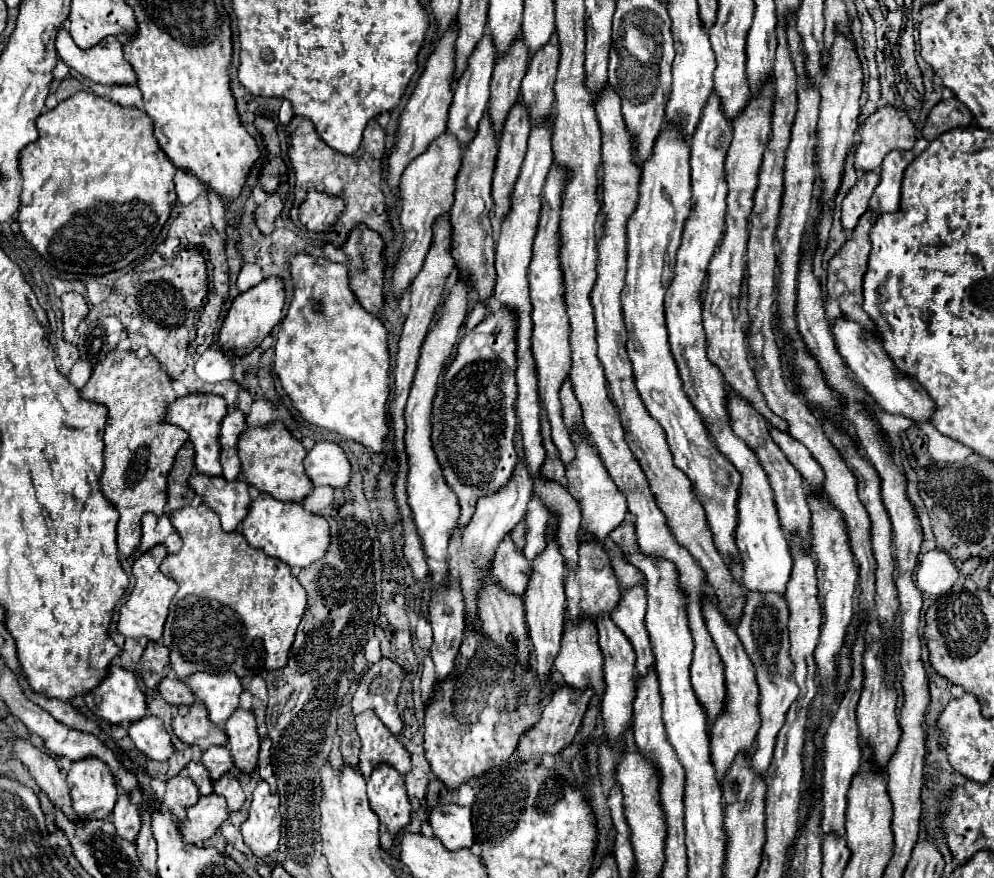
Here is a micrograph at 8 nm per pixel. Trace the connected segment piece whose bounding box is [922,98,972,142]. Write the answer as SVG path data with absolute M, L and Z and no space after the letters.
M948 98L948 100L940 100L928 114L926 126L922 130L922 136L930 142L934 140L938 134L956 128L956 126L968 126L972 122L972 114L970 110L960 104L956 98Z

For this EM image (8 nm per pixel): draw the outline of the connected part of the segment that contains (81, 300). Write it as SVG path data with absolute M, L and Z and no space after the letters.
M66 292L62 294L60 300L62 300L62 314L64 314L64 338L72 342L76 326L88 314L88 304L86 304L86 298L76 292Z

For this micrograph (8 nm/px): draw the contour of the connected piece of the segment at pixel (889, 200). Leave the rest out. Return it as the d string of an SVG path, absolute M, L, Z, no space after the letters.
M890 152L882 162L880 184L870 198L870 210L876 214L894 214L900 210L900 184L906 166L914 160L914 152Z

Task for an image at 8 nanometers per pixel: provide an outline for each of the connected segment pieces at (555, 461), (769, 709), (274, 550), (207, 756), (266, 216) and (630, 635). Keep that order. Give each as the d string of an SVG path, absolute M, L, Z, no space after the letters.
M540 410L540 422L542 422L542 436L544 436L544 446L548 450L548 456L546 456L546 462L542 466L542 472L546 474L546 478L552 478L552 480L558 480L566 486L566 468L562 466L560 462L560 456L558 456L558 450L556 446L552 446L552 438L550 438L550 426L548 426L548 420L546 420L546 414L544 410Z
M748 592L744 616L740 620L740 626L736 626L736 634L742 642L748 658L752 660L752 664L756 668L756 682L758 682L758 690L760 690L758 710L760 710L762 726L756 734L756 746L754 746L754 754L750 758L750 768L762 776L772 762L776 734L784 726L786 712L798 696L798 686L794 682L792 662L788 656L788 648L790 648L790 642L788 642L788 606L786 606L784 596Z
M258 494L258 498L252 500L246 518L240 524L240 532L248 540L250 546L262 548L268 556L278 558L286 562L288 566L310 566L318 558L326 554L326 548L330 544L330 532L328 522L324 516L308 514L302 504L298 502L280 502L274 500L268 494Z
M212 746L210 750L202 752L202 760L200 762L206 766L206 770L208 770L212 780L218 780L222 774L232 770L232 766L234 766L232 758L230 758L230 750L228 748L220 748L220 746Z
M274 192L266 204L260 204L256 208L256 226L262 234L270 234L274 230L274 220L280 214L282 204L284 204L284 196Z
M644 586L630 588L622 594L620 604L612 612L612 622L624 632L624 636L632 642L636 652L636 670L638 676L646 676L646 672L656 664L650 638L644 626L646 616L646 590Z

